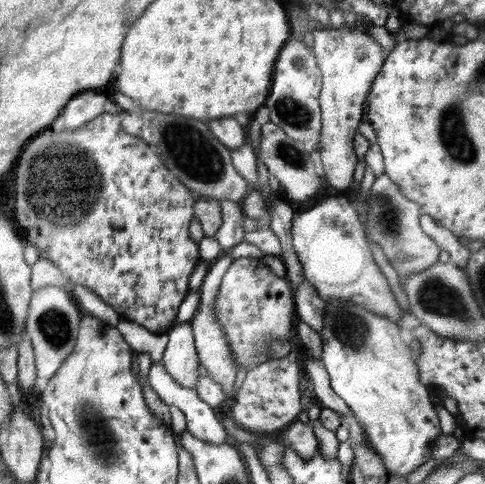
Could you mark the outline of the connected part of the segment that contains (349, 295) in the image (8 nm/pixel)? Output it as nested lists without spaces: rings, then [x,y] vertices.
[[[352,196],[326,198],[312,208],[297,211],[292,219],[293,249],[298,255],[303,275],[316,289],[322,301],[350,301],[372,314],[400,323],[403,312],[388,282],[375,264],[362,218],[352,205]]]

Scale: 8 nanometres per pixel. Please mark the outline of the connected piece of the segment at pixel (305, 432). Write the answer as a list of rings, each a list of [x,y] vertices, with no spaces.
[[[300,420],[285,427],[284,432],[280,434],[280,442],[304,460],[310,460],[319,449],[319,440],[314,434],[313,427]]]

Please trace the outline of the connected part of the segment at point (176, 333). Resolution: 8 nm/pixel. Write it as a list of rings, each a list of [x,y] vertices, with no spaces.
[[[191,322],[180,323],[170,328],[166,334],[168,342],[161,360],[165,371],[180,386],[195,390],[200,361]]]

